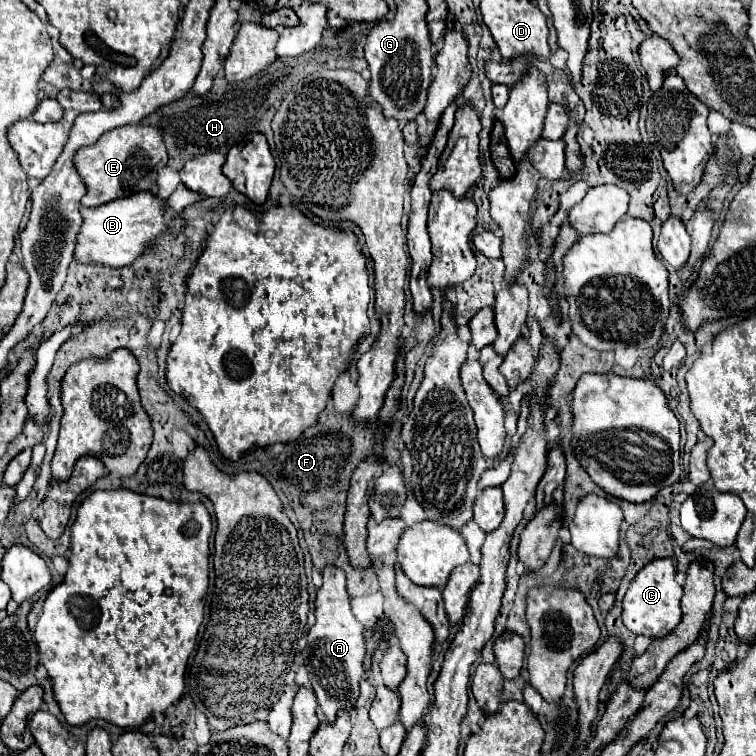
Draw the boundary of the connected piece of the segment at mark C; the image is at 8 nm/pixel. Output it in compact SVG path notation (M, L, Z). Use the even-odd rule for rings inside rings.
M659 558L649 562L633 578L625 598L623 598L623 624L633 634L643 634L649 638L667 636L681 620L681 586L675 582L675 564L671 558Z

